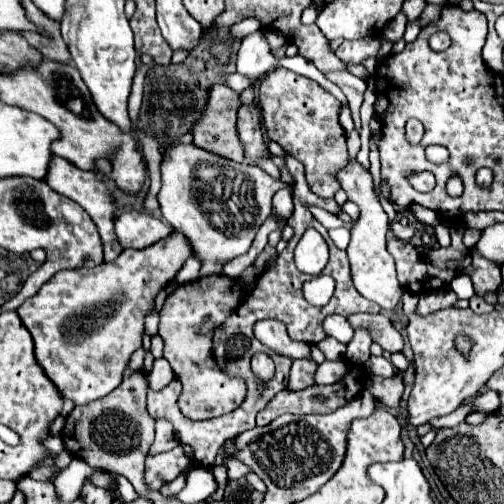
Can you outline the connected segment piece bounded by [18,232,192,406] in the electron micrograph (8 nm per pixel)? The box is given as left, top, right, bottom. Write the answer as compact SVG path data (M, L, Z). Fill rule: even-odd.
M172 232L144 250L124 250L114 262L102 262L96 268L60 270L32 298L22 302L18 316L32 334L36 362L44 368L44 374L52 380L52 384L56 384L64 400L74 402L74 406L84 406L120 386L130 356L142 348L144 316L154 308L158 292L174 280L190 256L192 248L188 248L188 240L184 240L180 232Z

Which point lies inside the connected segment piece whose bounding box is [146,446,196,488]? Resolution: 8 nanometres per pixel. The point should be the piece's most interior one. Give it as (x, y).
(162, 468)

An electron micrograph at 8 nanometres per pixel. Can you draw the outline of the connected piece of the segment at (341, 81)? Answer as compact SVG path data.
M348 70L344 72L330 72L330 74L324 74L330 82L334 82L336 86L342 88L342 92L346 94L348 98L348 104L352 108L352 118L354 118L354 126L356 126L356 132L360 132L362 128L362 120L360 120L360 104L364 100L364 90L366 90L366 82L356 78L354 74L350 74Z

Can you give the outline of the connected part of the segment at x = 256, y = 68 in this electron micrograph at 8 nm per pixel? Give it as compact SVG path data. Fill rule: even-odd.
M256 30L256 34L248 34L242 40L240 50L236 54L238 72L254 78L268 72L272 66L276 66L276 58L270 52L270 44L266 40L264 30Z

